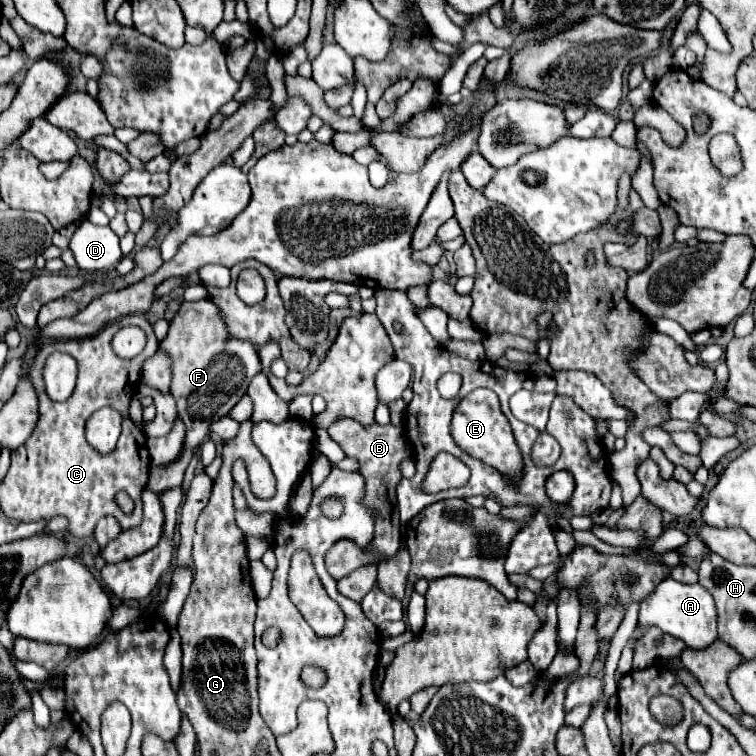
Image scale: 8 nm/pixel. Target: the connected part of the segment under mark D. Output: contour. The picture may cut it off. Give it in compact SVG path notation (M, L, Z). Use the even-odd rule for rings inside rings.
M83 221L71 235L69 249L81 271L97 273L113 269L121 259L119 237L111 227L99 227L91 221Z

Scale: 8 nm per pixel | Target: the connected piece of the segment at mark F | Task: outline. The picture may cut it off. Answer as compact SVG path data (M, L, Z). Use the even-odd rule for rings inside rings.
M201 299L195 303L185 301L171 319L169 333L161 343L161 349L171 357L171 395L175 397L179 417L187 427L187 437L185 453L177 463L151 469L147 487L157 495L181 485L183 473L193 455L193 447L207 437L213 421L229 415L237 401L247 393L249 379L261 371L257 347L229 333L225 321L221 319L221 311L217 311L217 305L211 299Z

